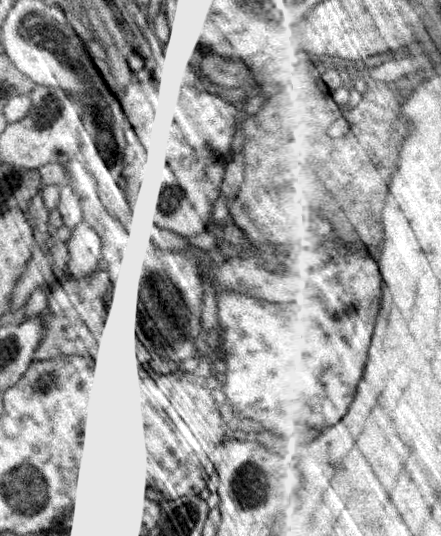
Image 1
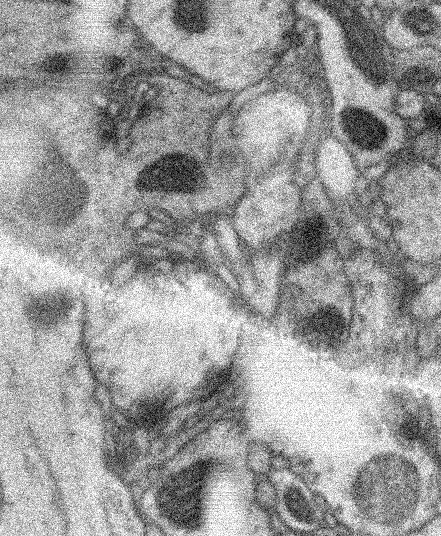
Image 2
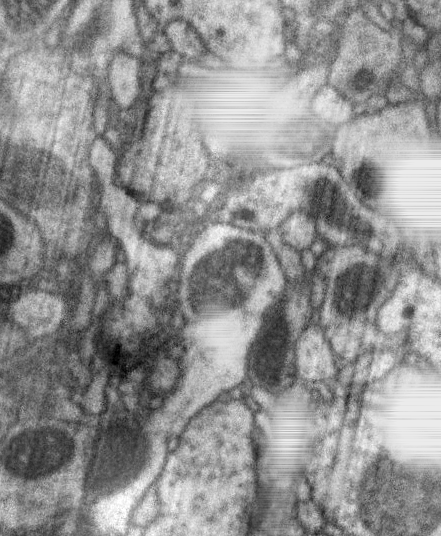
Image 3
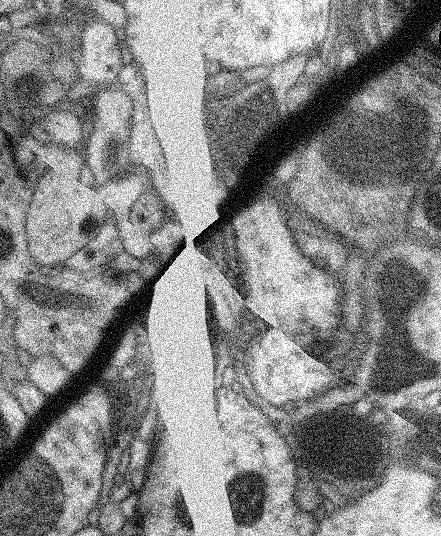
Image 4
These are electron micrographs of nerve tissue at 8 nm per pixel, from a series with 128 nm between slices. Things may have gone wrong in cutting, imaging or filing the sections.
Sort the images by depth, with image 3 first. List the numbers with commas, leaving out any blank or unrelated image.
3, 4, 2, 1

